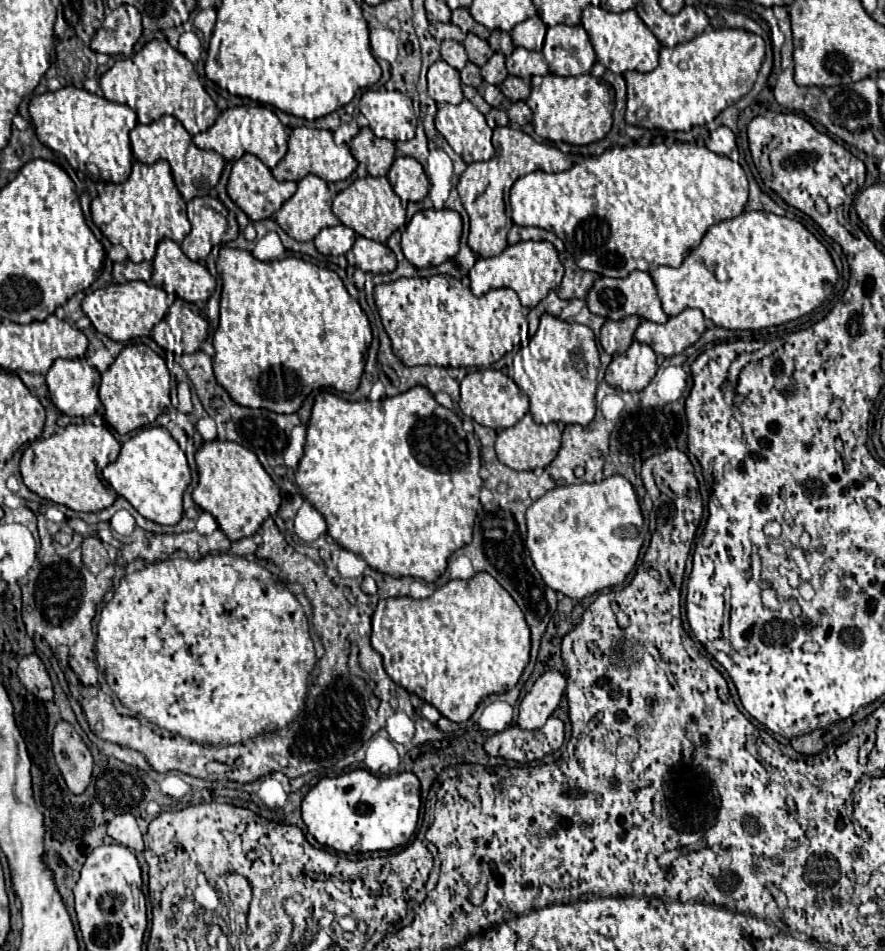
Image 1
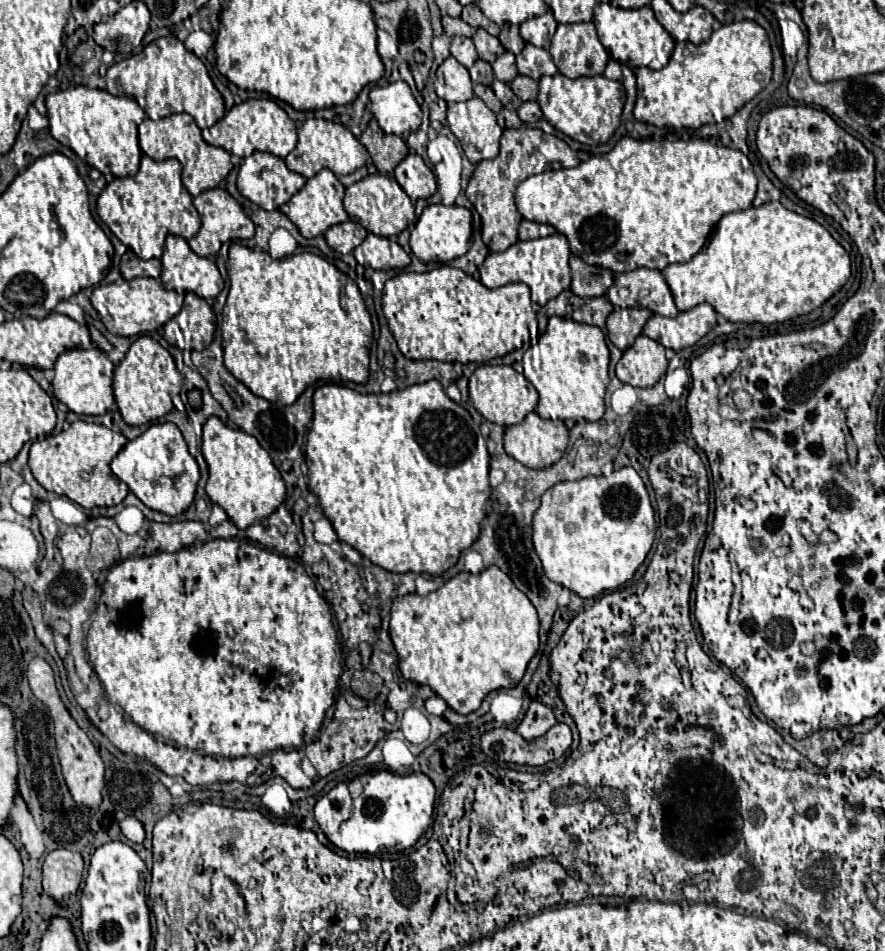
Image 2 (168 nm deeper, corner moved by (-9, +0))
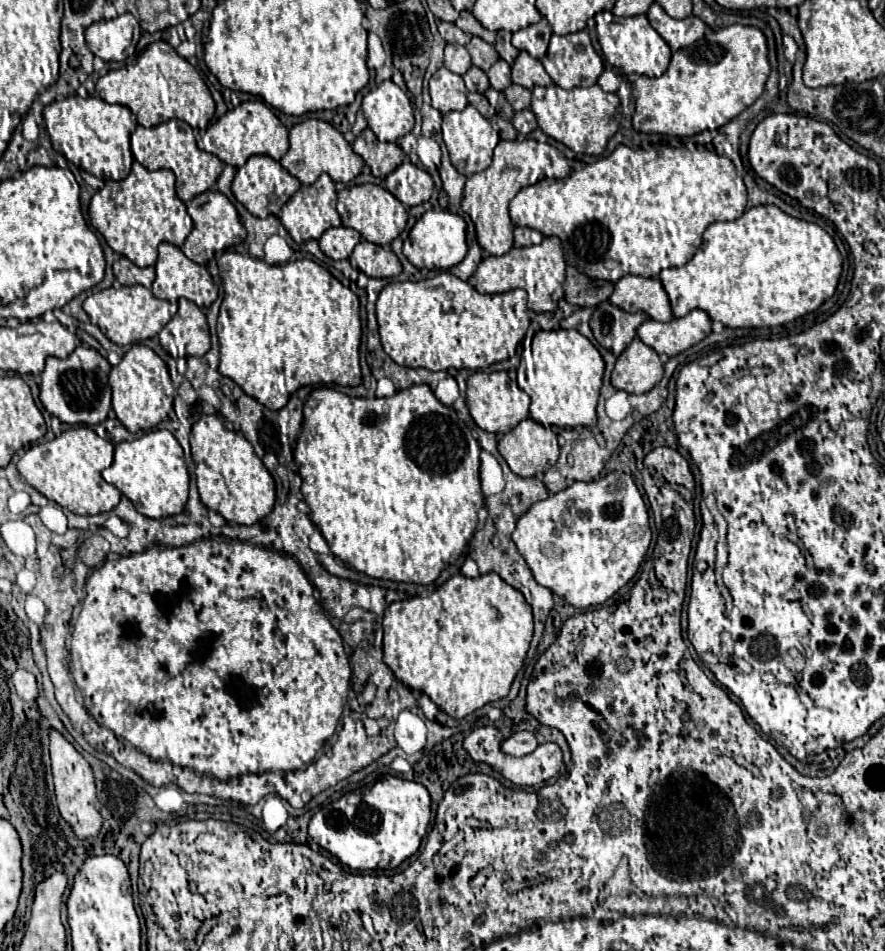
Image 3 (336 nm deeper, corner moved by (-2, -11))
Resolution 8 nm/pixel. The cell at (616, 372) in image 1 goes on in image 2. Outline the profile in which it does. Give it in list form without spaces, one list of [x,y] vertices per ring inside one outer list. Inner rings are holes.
[[[640,335],[618,361],[616,377],[632,387],[652,387],[666,373],[666,367],[664,347],[658,341]]]

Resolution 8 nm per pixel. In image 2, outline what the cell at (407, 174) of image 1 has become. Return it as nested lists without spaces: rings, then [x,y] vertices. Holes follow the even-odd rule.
[[[416,153],[406,155],[394,169],[394,175],[412,203],[416,203],[418,199],[428,199],[436,193],[436,177],[428,169],[424,159]]]

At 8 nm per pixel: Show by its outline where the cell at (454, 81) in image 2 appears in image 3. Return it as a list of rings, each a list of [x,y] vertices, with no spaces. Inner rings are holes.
[[[445,66],[439,68],[429,82],[431,88],[431,104],[441,114],[463,110],[467,106],[467,88],[463,84],[463,78],[459,74],[453,74]]]

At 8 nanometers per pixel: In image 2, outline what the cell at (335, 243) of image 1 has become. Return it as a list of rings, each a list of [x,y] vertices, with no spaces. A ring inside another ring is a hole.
[[[346,221],[340,225],[332,225],[324,233],[328,245],[338,253],[350,253],[354,251],[366,237],[366,229],[354,221]]]

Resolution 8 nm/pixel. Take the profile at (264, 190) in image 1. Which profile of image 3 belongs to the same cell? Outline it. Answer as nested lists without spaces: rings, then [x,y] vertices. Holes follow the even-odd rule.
[[[267,154],[251,156],[243,168],[237,170],[233,180],[233,194],[235,198],[257,218],[265,218],[269,214],[279,214],[281,206],[299,190],[301,182],[291,176],[277,160]]]

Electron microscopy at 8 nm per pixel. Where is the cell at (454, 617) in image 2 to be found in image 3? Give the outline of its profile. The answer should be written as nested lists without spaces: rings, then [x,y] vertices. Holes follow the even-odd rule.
[[[495,572],[479,578],[457,574],[427,596],[393,602],[385,610],[383,618],[385,664],[405,686],[427,694],[451,718],[465,718],[473,710],[505,698],[515,674],[523,666],[532,638],[531,606],[525,602],[519,590],[509,586]]]

